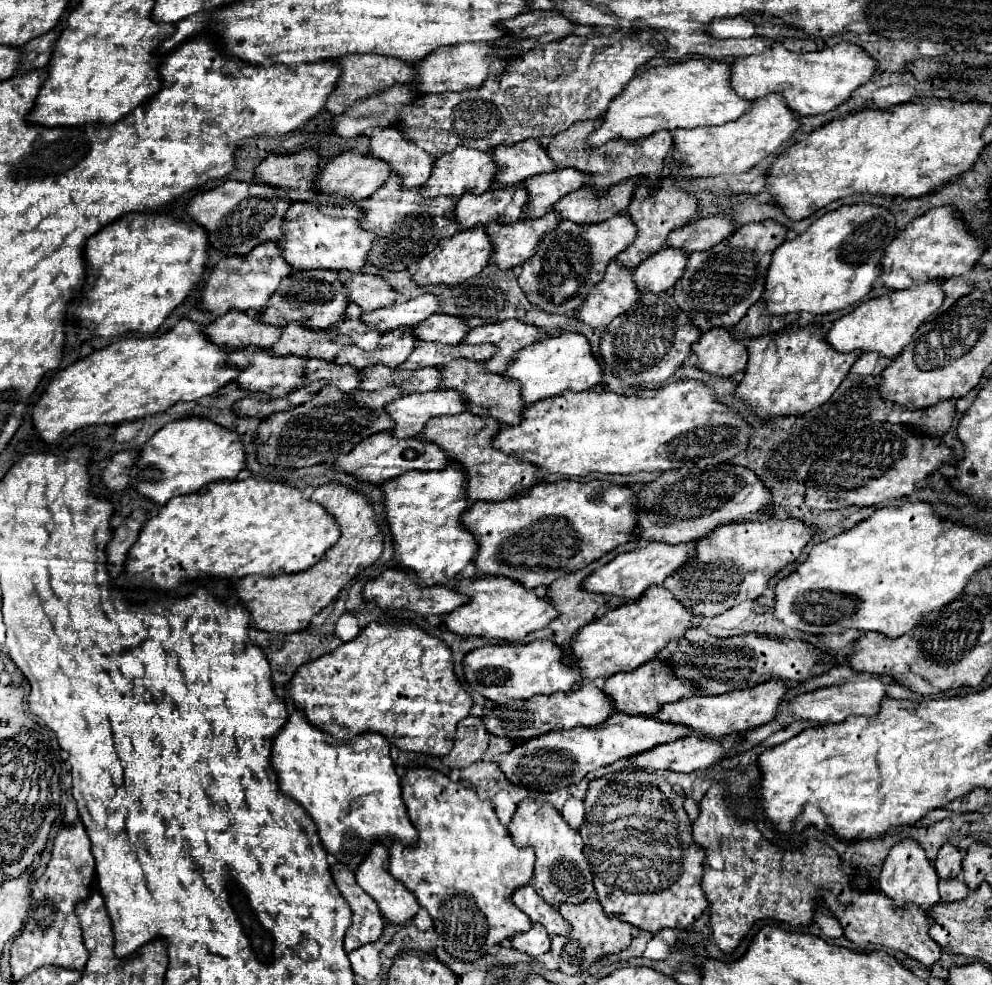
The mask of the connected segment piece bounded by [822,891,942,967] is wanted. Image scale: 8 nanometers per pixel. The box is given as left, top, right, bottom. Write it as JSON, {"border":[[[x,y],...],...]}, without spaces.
{"border":[[[822,891],[822,897],[828,909],[838,917],[840,925],[844,927],[844,937],[850,939],[858,949],[870,949],[878,945],[892,951],[902,951],[926,967],[934,965],[940,959],[942,955],[940,945],[928,937],[930,917],[918,905],[908,905],[906,909],[898,909],[894,901],[890,901],[890,897],[882,893],[860,893],[858,901],[848,907],[842,907],[830,891]]]}

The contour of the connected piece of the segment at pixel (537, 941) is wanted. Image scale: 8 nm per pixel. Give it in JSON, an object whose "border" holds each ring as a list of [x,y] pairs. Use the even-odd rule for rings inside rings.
{"border":[[[532,925],[528,933],[522,933],[522,937],[512,939],[512,947],[530,957],[538,957],[550,951],[550,935],[546,933],[546,929],[542,929],[542,925]]]}

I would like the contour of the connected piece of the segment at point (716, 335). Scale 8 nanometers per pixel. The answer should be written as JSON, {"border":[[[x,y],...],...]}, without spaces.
{"border":[[[716,327],[698,339],[692,345],[692,353],[696,355],[696,367],[704,373],[712,373],[718,377],[732,377],[744,371],[748,361],[748,351],[744,341],[734,341],[728,329]]]}

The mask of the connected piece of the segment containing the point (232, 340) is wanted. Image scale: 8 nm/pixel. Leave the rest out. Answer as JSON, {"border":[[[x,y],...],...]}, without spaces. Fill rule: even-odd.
{"border":[[[230,311],[222,317],[218,317],[214,323],[204,327],[204,335],[218,347],[234,351],[244,349],[248,345],[270,349],[274,341],[278,339],[278,333],[282,333],[282,327],[262,325],[256,315],[248,315],[242,311]]]}

